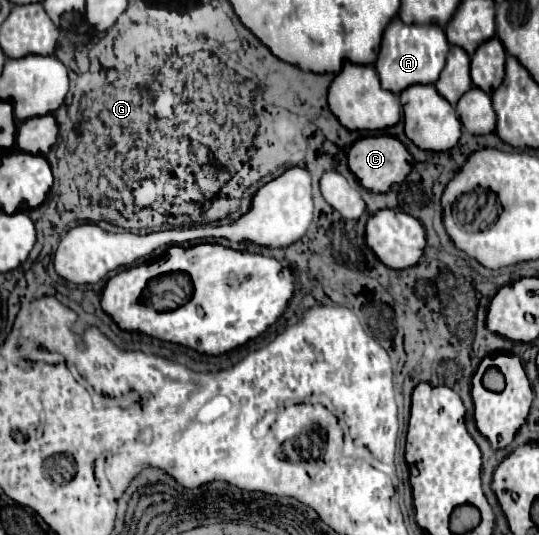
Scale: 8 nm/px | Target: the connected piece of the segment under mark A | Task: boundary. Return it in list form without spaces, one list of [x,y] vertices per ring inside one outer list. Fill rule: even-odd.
[[[394,18],[384,32],[382,48],[378,52],[378,60],[374,64],[382,88],[394,94],[400,94],[410,84],[434,84],[448,54],[448,40],[446,32],[440,26],[426,26],[426,24],[404,24],[400,18]]]

